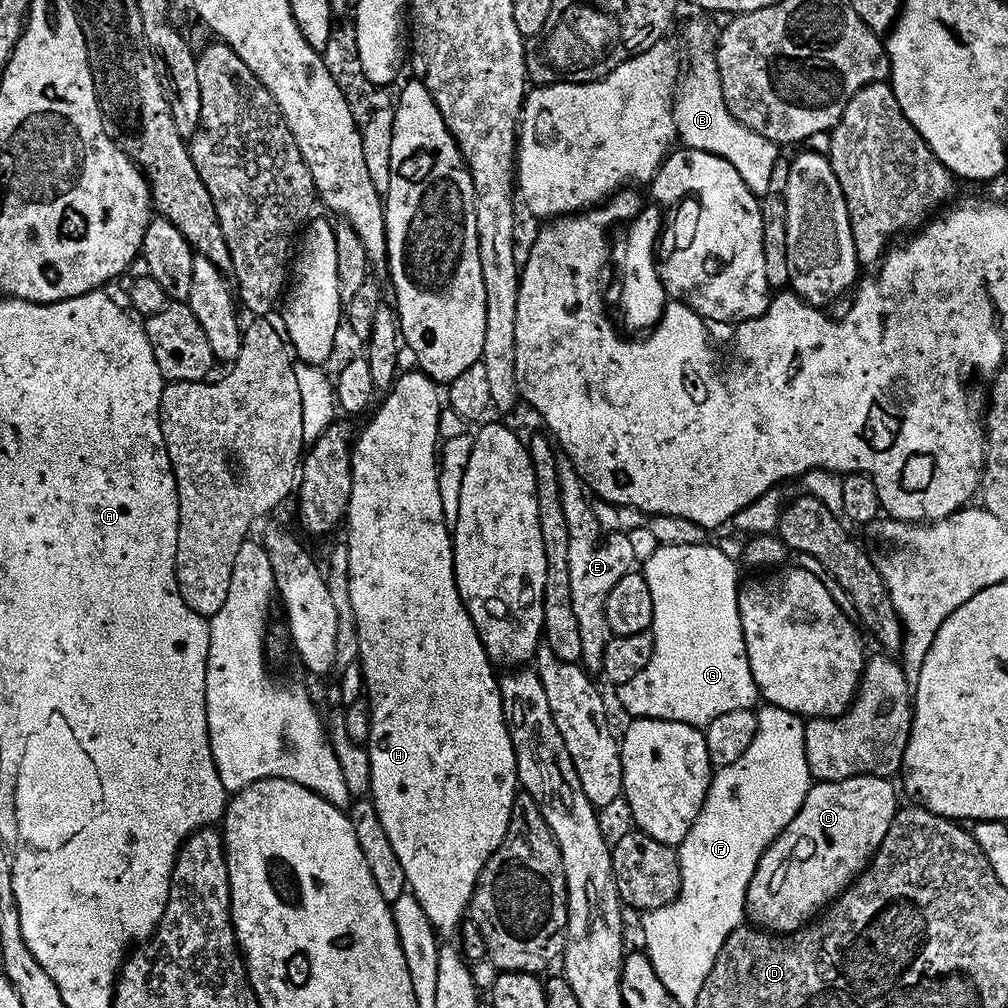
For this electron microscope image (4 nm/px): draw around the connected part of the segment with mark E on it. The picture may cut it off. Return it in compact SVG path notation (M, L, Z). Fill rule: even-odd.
M560 458L556 461L556 468L560 471L558 482L562 494L562 510L566 510L566 524L570 534L570 594L574 598L574 614L578 617L578 630L582 630L582 664L589 673L596 674L603 666L603 656L606 654L607 644L610 639L608 623L606 622L606 602L610 598L610 590L626 578L637 567L633 547L630 546L630 538L623 531L604 532L602 526L594 516L592 500L589 489L586 487L580 469L572 465L571 460Z

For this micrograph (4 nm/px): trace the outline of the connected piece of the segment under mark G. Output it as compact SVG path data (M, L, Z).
M706 543L702 545L666 545L660 546L652 558L648 559L642 568L642 574L646 578L647 586L652 591L654 598L655 616L652 619L650 632L654 636L655 650L650 664L646 666L632 682L619 687L618 698L623 708L633 719L649 719L676 721L679 724L690 725L692 727L706 728L716 717L730 714L730 712L746 711L755 709L756 702L761 699L760 689L754 682L753 671L750 668L748 651L746 650L744 631L742 630L740 614L740 581L738 582L737 561L728 558L724 551L717 545Z

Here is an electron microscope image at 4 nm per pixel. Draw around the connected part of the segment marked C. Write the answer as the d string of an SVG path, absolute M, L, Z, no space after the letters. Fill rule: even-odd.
M864 775L813 787L794 822L764 853L750 882L750 912L760 916L763 931L801 932L864 875L898 811L892 784L891 779Z

